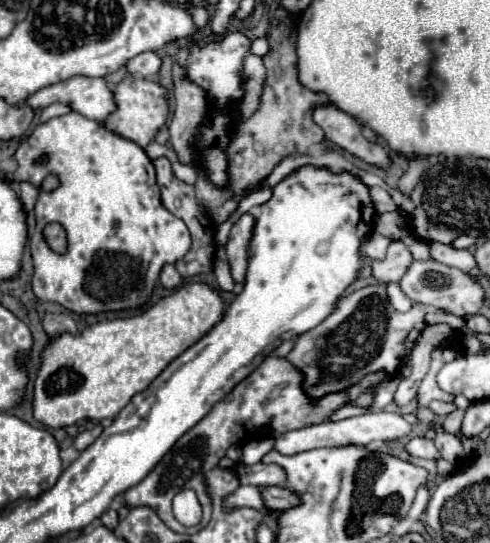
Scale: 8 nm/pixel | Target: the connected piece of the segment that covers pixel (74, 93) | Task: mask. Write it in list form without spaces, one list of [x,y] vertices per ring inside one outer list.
[[[74,75],[66,81],[48,85],[26,99],[34,109],[48,107],[56,101],[70,105],[76,113],[94,121],[104,121],[116,109],[114,93],[104,77]]]

